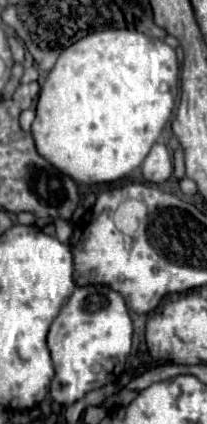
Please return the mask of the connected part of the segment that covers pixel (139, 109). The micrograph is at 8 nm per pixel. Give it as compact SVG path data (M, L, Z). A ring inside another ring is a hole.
M103 29L89 33L89 37L73 43L59 55L41 87L37 117L31 127L35 147L53 167L79 183L91 185L123 179L141 165L169 121L178 95L178 81L177 54L166 44L165 37L145 37L135 29Z

